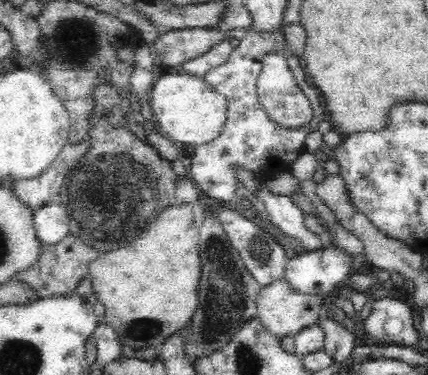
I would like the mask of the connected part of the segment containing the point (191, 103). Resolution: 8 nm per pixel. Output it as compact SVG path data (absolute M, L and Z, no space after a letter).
M170 70L157 76L149 89L151 117L159 130L179 146L202 145L220 137L227 120L227 100L211 84L193 74Z

